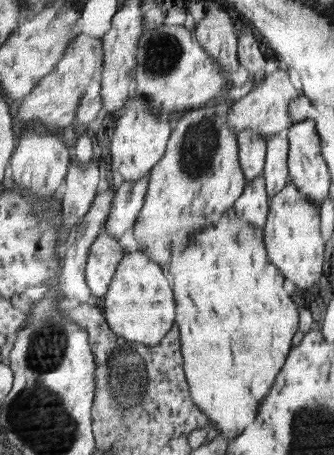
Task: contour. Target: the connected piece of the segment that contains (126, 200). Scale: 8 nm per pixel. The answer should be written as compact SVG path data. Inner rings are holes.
M150 178L124 181L117 189L111 214L107 219L105 231L115 238L121 238L137 222L145 206Z

